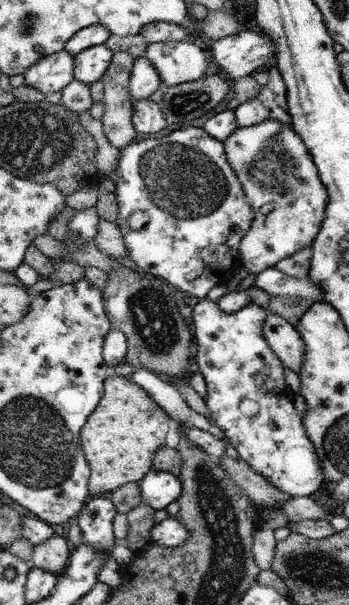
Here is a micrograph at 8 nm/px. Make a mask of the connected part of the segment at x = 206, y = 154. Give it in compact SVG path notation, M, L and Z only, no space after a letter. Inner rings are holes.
M186 126L182 128L171 129L168 133L162 134L159 139L156 137L147 137L144 139L134 141L126 147L120 149L120 154L118 158L116 176L116 185L114 192L116 194L116 201L118 202L119 213L117 224L121 228L122 237L125 238L126 244L126 260L129 261L138 271L144 272L147 276L158 277L166 283L170 283L175 289L180 289L188 295L192 295L198 299L205 299L208 295L208 291L216 285L227 285L231 281L231 277L235 277L235 274L239 273L239 270L246 270L246 265L242 263L241 256L241 240L242 237L246 236L246 233L250 230L250 225L253 225L254 221L254 210L249 206L249 201L246 201L246 193L236 177L236 173L232 167L230 167L230 162L226 159L225 144L218 141L217 138L210 137L209 133L206 133L204 128ZM136 211L142 211L142 213L148 213L150 219L146 221L147 226L142 227L141 231L134 231L130 229L128 224L128 219L132 213Z

